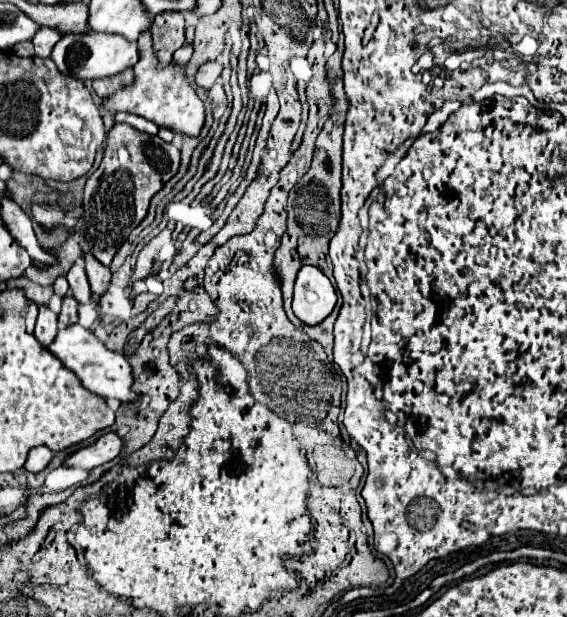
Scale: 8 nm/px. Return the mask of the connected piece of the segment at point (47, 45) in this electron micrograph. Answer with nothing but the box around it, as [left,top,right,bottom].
[31,27,61,57]

